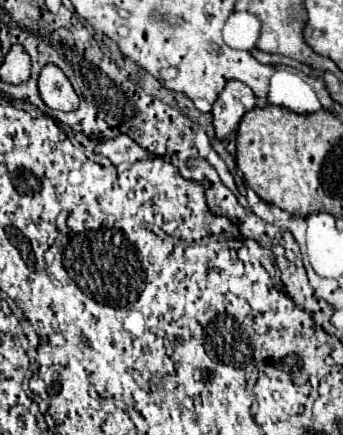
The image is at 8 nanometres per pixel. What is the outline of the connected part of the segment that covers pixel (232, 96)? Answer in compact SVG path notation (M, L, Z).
M228 81L212 109L216 137L228 139L238 129L238 123L244 117L244 113L254 107L256 107L256 97L252 89L240 81Z

